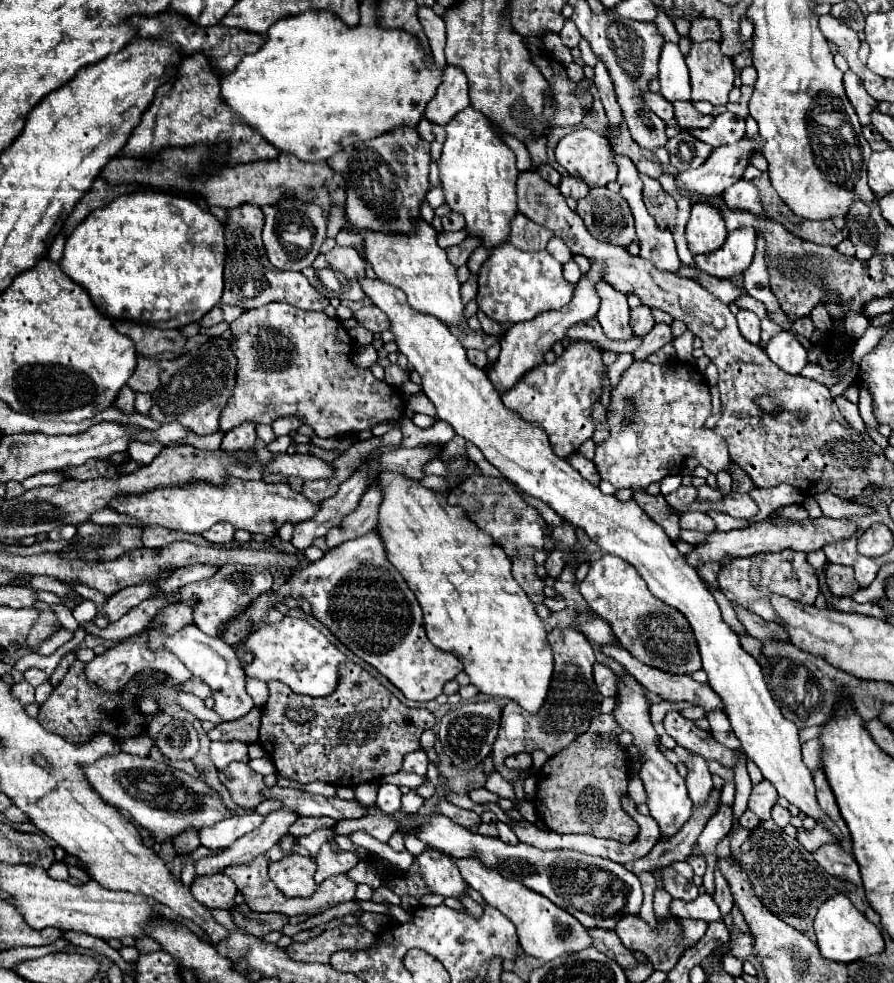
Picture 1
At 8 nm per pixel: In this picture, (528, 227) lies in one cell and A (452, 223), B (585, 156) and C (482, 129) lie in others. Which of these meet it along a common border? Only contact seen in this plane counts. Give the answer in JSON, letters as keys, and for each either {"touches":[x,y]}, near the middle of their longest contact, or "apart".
{"A":"apart","B":"apart","C":{"touches":[510,227]}}

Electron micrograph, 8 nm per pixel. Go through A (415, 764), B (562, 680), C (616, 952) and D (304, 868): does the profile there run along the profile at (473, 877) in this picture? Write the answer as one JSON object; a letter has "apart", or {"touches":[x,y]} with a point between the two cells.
{"A":"apart","B":"apart","C":{"touches":[589,936]},"D":"apart"}

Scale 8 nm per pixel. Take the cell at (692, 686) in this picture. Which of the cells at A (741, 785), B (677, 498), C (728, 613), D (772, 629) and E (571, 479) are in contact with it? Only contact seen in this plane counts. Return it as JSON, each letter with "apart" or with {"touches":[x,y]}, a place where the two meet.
{"A":"apart","B":"apart","C":"apart","D":"apart","E":{"touches":[717,695]}}

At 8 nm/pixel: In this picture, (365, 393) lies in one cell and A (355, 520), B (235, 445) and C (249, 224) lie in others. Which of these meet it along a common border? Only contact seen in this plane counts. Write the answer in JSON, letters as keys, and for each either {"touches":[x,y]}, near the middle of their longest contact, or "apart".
{"A":"apart","B":{"touches":[240,424]},"C":{"touches":[284,302]}}

